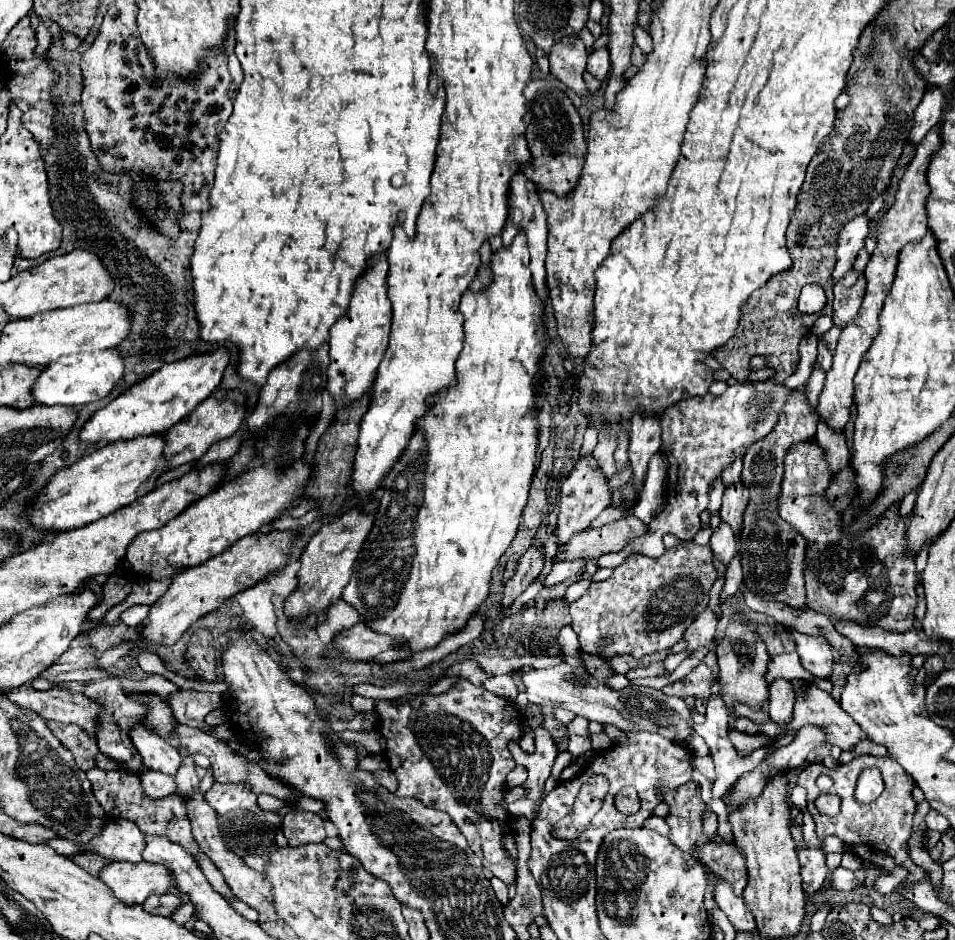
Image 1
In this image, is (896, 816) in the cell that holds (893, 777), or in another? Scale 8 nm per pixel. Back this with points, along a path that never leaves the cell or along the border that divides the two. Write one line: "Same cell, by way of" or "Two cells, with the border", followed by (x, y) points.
Same cell, by way of (891, 790)

